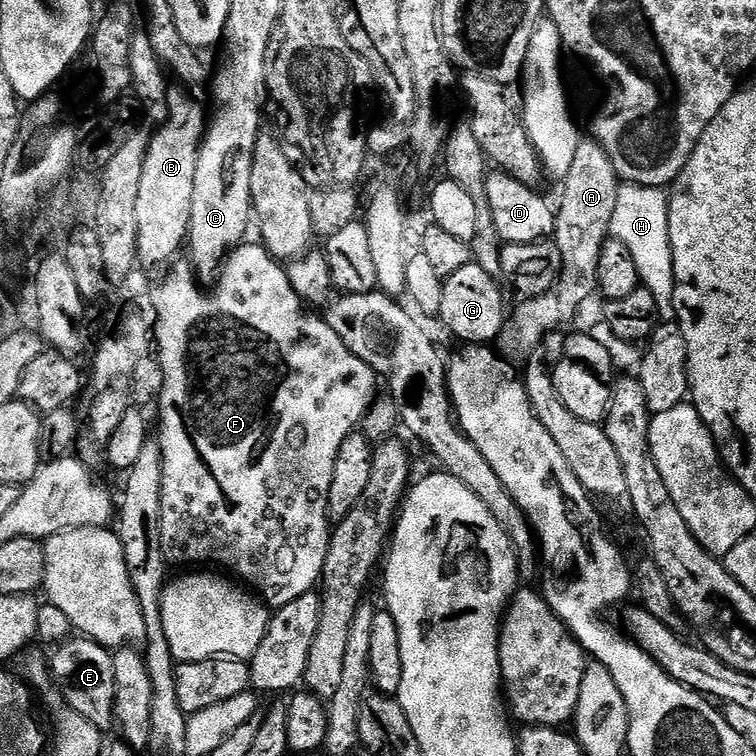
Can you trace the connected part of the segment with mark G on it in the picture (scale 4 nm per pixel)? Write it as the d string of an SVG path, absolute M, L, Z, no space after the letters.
M475 262L462 266L462 270L454 270L443 281L441 290L441 308L439 322L445 324L458 339L464 340L468 346L484 346L501 335L506 323L506 308L502 302L504 296L500 293L497 277L482 270Z

